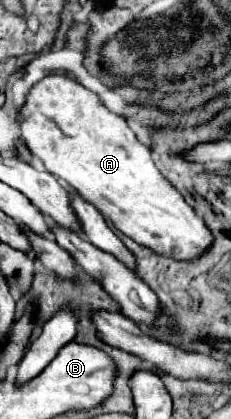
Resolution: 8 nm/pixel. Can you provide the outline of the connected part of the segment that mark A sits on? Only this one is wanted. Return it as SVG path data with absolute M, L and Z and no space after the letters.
M49 74L33 84L19 110L19 122L25 146L45 164L47 172L75 188L129 238L175 260L193 260L213 244L203 220L161 176L151 150L137 140L125 118L113 114L95 92L77 80Z

